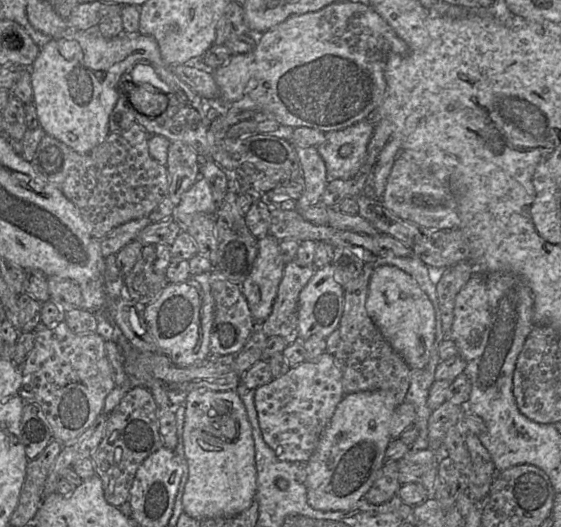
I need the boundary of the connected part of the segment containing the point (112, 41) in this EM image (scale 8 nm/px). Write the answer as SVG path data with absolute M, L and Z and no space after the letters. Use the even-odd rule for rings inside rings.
M66 28L60 37L77 41L81 52L70 59L65 58L60 53L57 39L54 37L39 49L39 54L30 67L33 103L39 124L45 133L79 154L89 153L110 133L109 117L119 98L119 80L124 73L131 71L136 63L168 67L200 97L218 105L222 104L220 90L213 74L203 67L202 61L195 65L167 65L152 36L122 32L116 37L105 38L97 28Z

